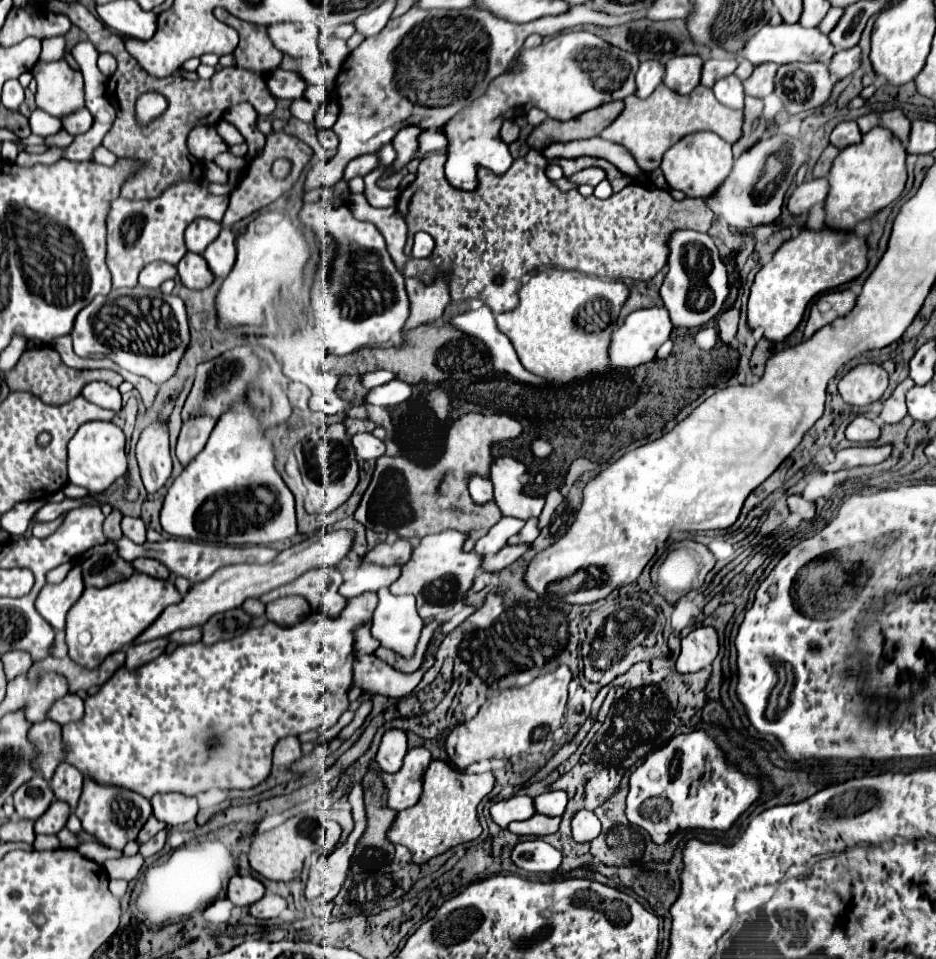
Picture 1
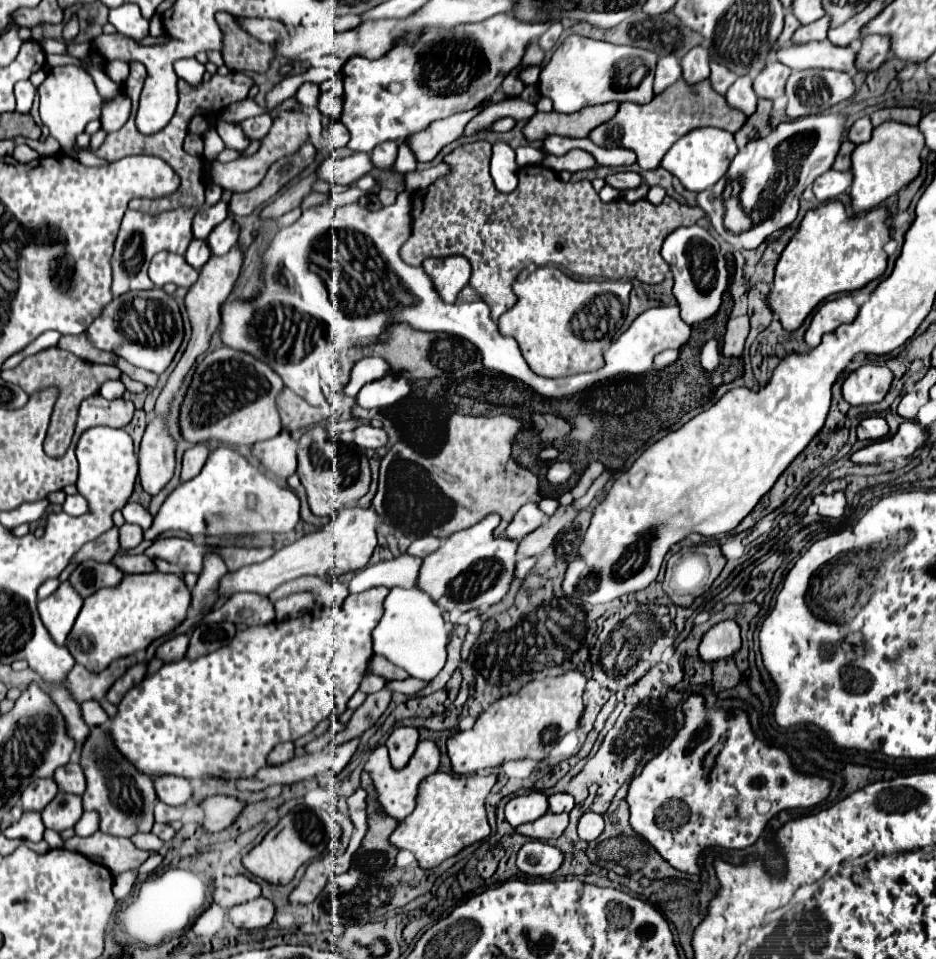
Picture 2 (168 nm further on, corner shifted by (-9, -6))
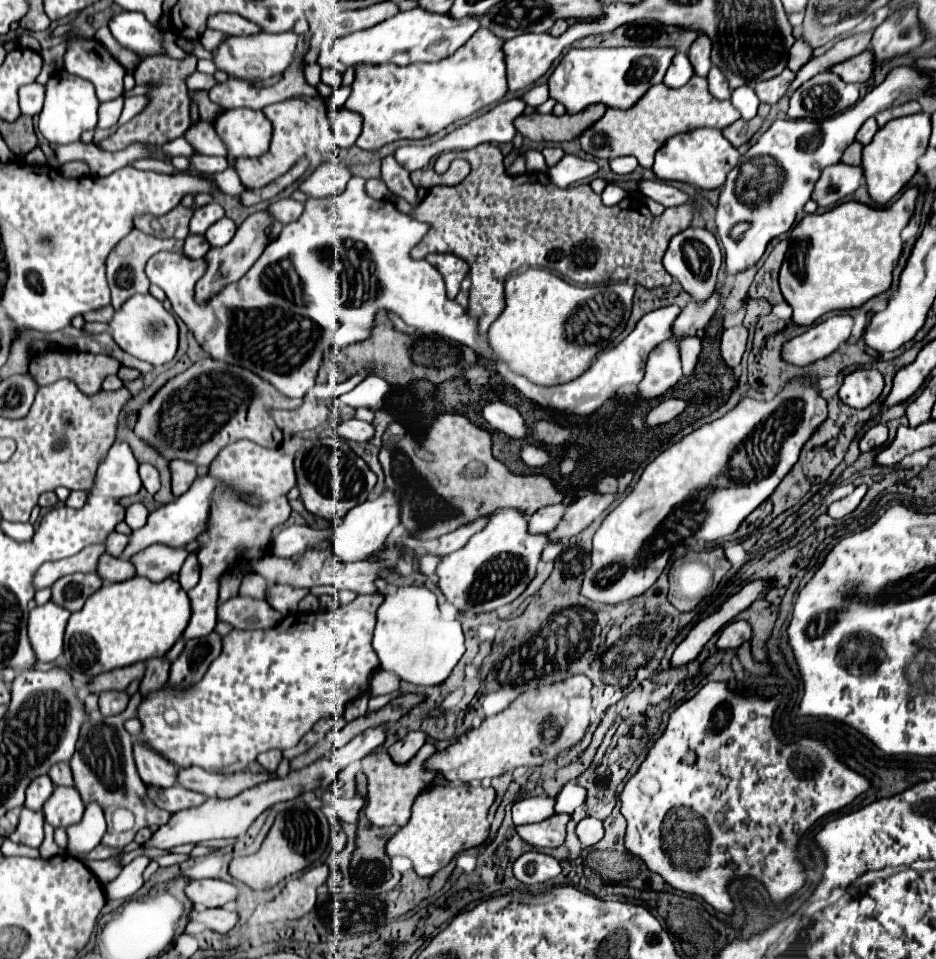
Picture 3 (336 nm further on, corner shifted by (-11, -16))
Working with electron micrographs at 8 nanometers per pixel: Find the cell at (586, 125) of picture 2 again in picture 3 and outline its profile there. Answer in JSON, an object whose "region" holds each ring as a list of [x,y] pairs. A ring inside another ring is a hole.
{"region":[[[597,104],[595,108],[587,108],[587,112],[579,112],[575,116],[553,116],[553,114],[521,114],[515,120],[515,128],[521,132],[521,136],[539,142],[539,136],[545,142],[569,142],[579,138],[587,128],[591,128],[603,114],[607,106]]]}

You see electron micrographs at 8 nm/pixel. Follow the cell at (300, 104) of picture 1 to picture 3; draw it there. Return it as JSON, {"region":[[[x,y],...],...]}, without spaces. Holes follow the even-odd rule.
{"region":[[[311,64],[311,66],[305,66],[305,80],[307,84],[311,86],[317,86],[321,82],[321,66],[319,64]]]}

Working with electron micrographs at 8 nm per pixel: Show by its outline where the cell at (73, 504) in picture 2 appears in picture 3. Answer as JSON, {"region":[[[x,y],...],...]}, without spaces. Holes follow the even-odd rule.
{"region":[[[75,490],[75,492],[71,492],[71,496],[67,498],[65,504],[67,504],[69,508],[73,508],[73,510],[79,510],[79,508],[83,508],[85,498],[87,498],[87,492],[85,492],[85,490]]]}

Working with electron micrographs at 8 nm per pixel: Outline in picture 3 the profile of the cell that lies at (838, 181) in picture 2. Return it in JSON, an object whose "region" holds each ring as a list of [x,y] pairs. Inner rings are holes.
{"region":[[[835,164],[823,170],[821,178],[815,184],[815,192],[811,198],[819,206],[829,208],[837,204],[839,200],[843,200],[845,196],[853,194],[861,186],[861,182],[863,182],[863,170],[859,166]]]}

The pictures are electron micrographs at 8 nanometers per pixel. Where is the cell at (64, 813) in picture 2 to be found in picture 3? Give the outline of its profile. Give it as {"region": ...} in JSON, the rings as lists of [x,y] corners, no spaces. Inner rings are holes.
{"region":[[[55,788],[51,800],[43,806],[43,816],[53,828],[67,828],[81,822],[85,804],[75,788]]]}

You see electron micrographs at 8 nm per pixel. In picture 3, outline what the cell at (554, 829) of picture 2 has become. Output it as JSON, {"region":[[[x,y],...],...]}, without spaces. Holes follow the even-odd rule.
{"region":[[[555,814],[547,820],[543,820],[543,824],[519,826],[517,834],[531,846],[559,848],[565,842],[565,828],[567,828],[569,820],[571,820],[569,814]]]}

